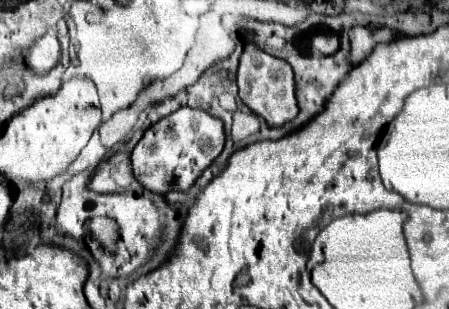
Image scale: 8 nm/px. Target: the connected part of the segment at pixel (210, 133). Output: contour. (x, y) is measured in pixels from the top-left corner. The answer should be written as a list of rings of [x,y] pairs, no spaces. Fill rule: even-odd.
[[[180,108],[170,116],[158,120],[146,130],[144,138],[132,152],[134,176],[152,192],[166,194],[170,190],[186,192],[200,178],[200,174],[220,156],[226,144],[224,122],[204,110]]]

